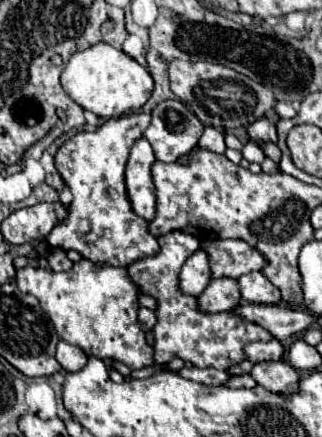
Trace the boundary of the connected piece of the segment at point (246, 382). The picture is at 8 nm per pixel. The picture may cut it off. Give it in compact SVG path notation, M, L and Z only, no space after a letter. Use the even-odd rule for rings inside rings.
M232 375L224 385L232 389L240 389L240 387L254 387L256 381L250 375Z

